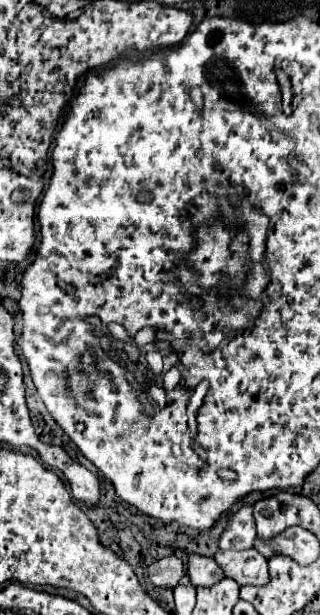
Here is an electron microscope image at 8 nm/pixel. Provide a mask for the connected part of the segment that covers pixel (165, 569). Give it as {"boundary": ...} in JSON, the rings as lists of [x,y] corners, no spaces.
{"boundary":[[[169,555],[149,565],[149,579],[153,585],[159,585],[159,587],[177,587],[183,575],[185,575],[183,563],[175,555]]]}

